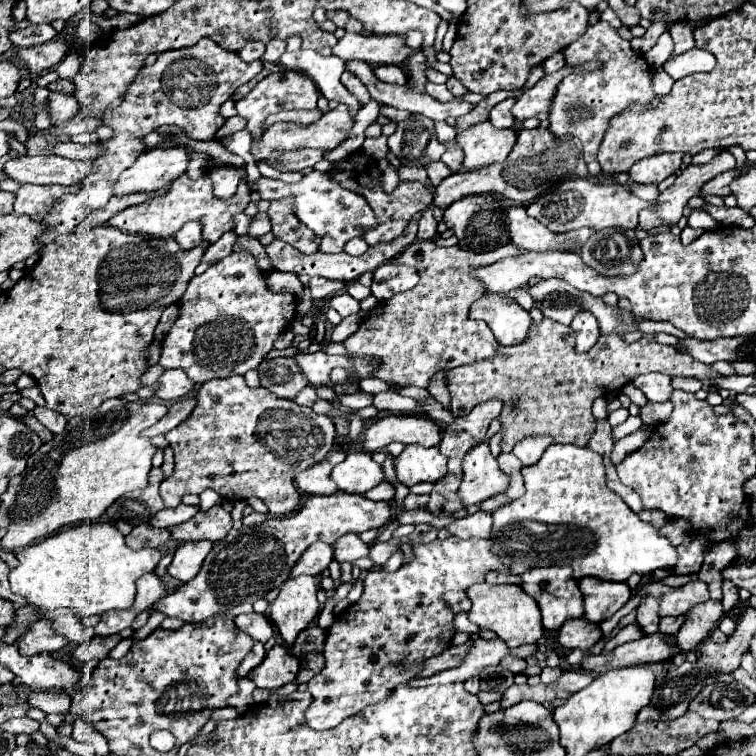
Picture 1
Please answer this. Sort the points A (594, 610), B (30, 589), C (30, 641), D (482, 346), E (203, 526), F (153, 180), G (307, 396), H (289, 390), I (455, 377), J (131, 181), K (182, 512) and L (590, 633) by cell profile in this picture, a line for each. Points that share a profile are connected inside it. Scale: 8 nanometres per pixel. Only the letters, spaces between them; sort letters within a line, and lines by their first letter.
A
B
C
D
E
F J
G
H
I
K
L

